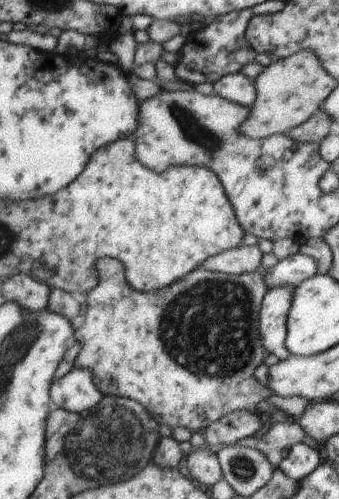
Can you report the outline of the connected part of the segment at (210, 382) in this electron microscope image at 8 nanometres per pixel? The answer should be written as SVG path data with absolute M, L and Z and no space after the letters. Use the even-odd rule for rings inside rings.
M99 259L97 273L99 283L86 297L85 323L81 329L75 330L74 336L81 343L81 351L75 359L74 367L89 369L93 373L95 385L101 391L105 389L105 395L135 399L161 425L169 425L172 428L185 427L192 432L209 427L211 423L219 421L233 411L259 413L263 422L268 422L268 415L260 412L257 405L263 399L272 401L275 393L253 375L255 369L265 363L264 359L271 355L265 351L259 333L259 310L269 289L259 272L241 275L219 274L201 267L169 287L147 293L129 287L129 283L123 279L123 265L115 259ZM165 303L167 309L173 303L173 317L167 317L167 321Z

